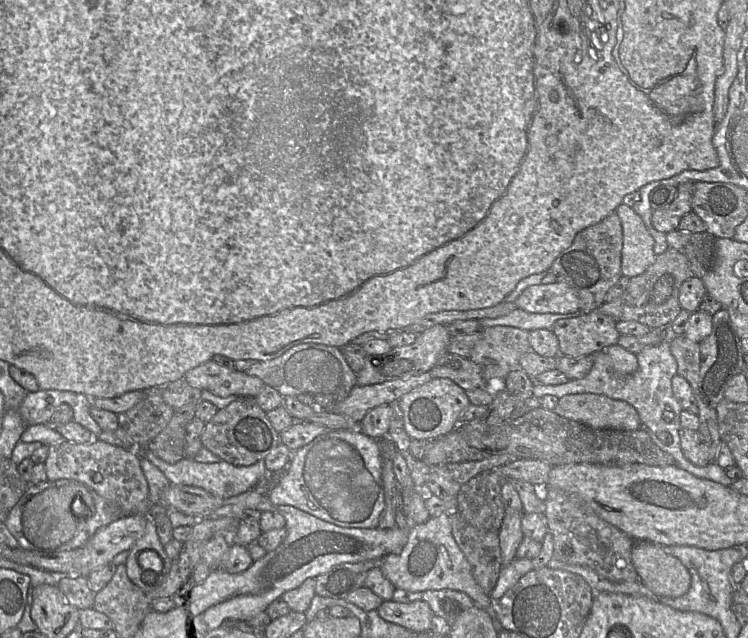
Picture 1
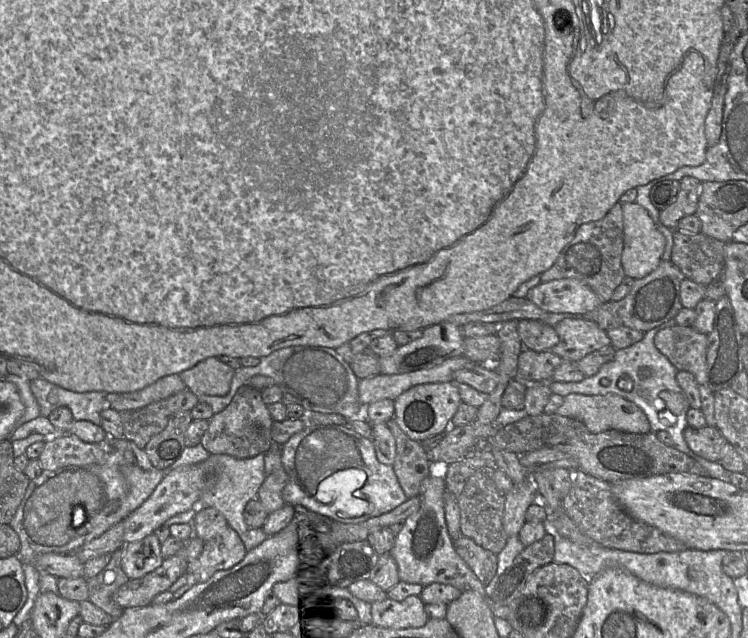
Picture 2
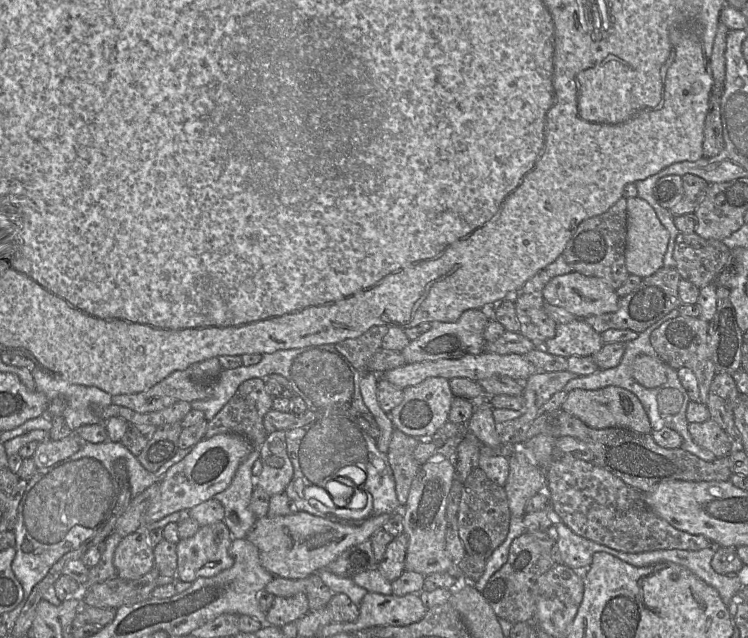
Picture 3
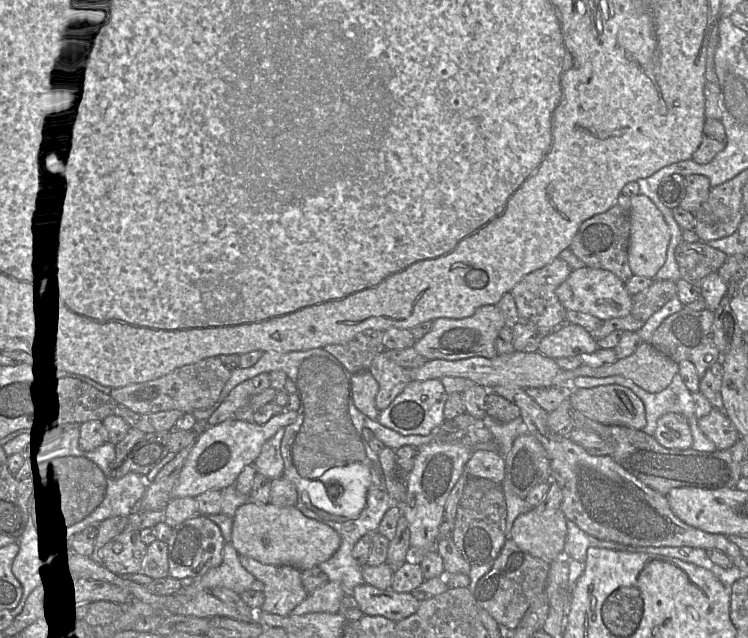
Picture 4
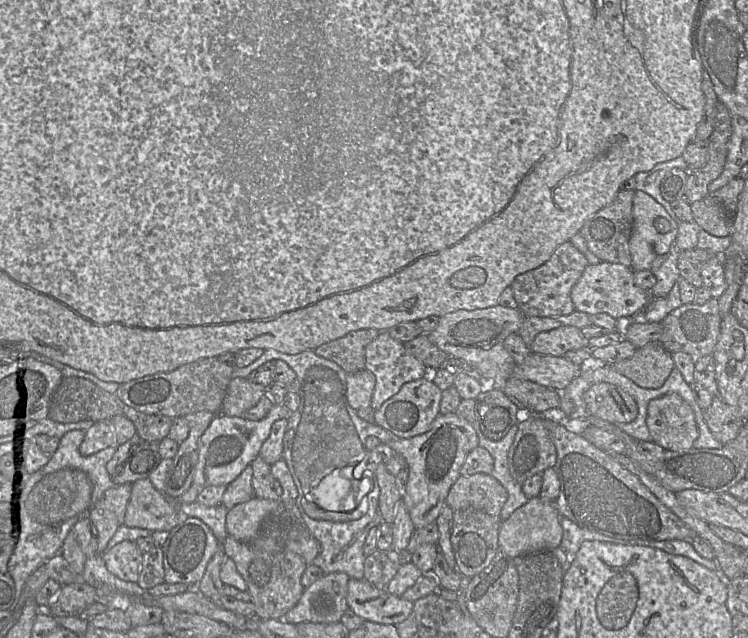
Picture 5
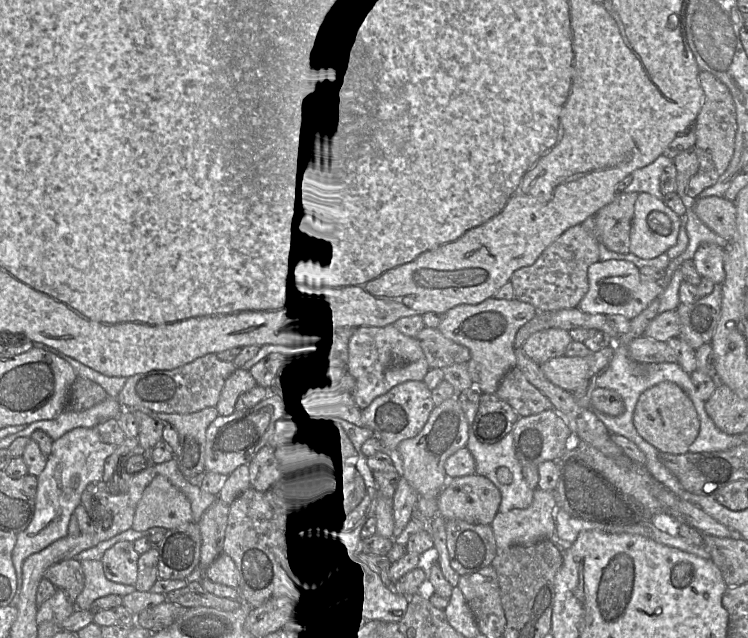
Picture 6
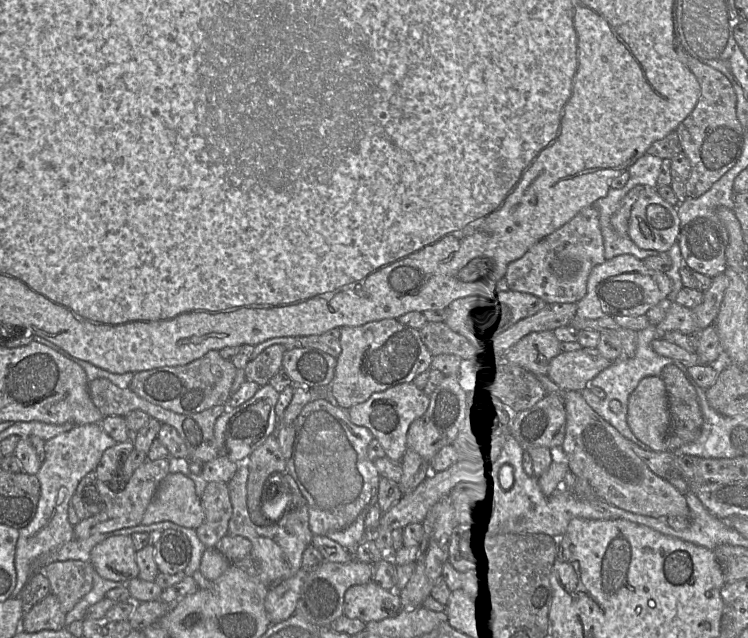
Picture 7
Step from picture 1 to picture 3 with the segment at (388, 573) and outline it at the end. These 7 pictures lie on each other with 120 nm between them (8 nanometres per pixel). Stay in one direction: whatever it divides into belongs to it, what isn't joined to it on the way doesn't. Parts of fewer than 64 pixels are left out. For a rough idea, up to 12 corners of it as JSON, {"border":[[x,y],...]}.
{"border":[[454,460],[422,464],[403,506],[405,570],[466,577],[446,552]]}

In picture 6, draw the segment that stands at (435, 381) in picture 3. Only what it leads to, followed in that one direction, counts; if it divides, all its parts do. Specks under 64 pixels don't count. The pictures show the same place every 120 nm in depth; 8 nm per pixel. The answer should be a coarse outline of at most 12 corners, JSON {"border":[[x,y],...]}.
{"border":[[407,381],[363,410],[385,451],[415,437],[435,408],[423,381]]}

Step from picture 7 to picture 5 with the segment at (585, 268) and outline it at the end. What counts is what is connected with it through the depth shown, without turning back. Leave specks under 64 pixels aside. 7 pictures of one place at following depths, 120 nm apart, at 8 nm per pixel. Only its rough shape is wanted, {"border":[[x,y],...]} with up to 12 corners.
{"border":[[570,241],[511,284],[525,317],[576,309],[590,263]]}

